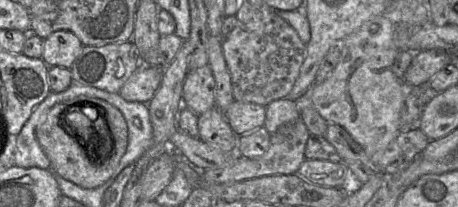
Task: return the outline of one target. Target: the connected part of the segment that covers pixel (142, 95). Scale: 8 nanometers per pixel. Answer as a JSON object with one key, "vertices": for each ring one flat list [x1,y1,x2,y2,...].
{"vertices":[[140,60,140,66,125,82,119,94,124,100,129,102,148,103,153,98,161,85,164,69,165,68,145,65,142,60]]}

